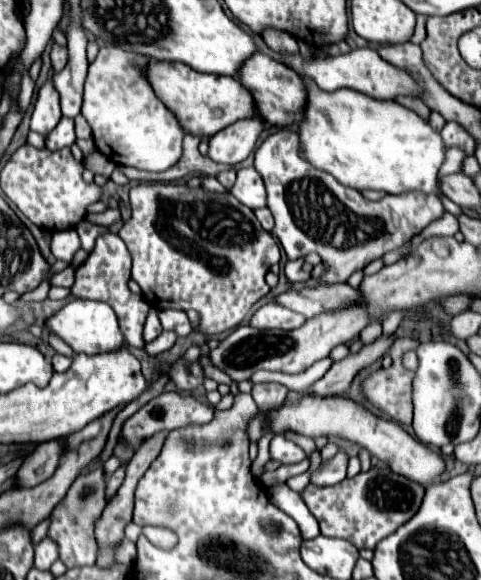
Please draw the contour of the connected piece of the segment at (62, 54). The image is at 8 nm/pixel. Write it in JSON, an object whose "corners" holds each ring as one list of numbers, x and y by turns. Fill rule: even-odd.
{"corners":[[55,44,53,46,53,50,51,50,51,62,53,62,53,70,55,72,59,72,59,70,63,70,65,66,67,66,67,50,65,48,61,48,59,44]]}

